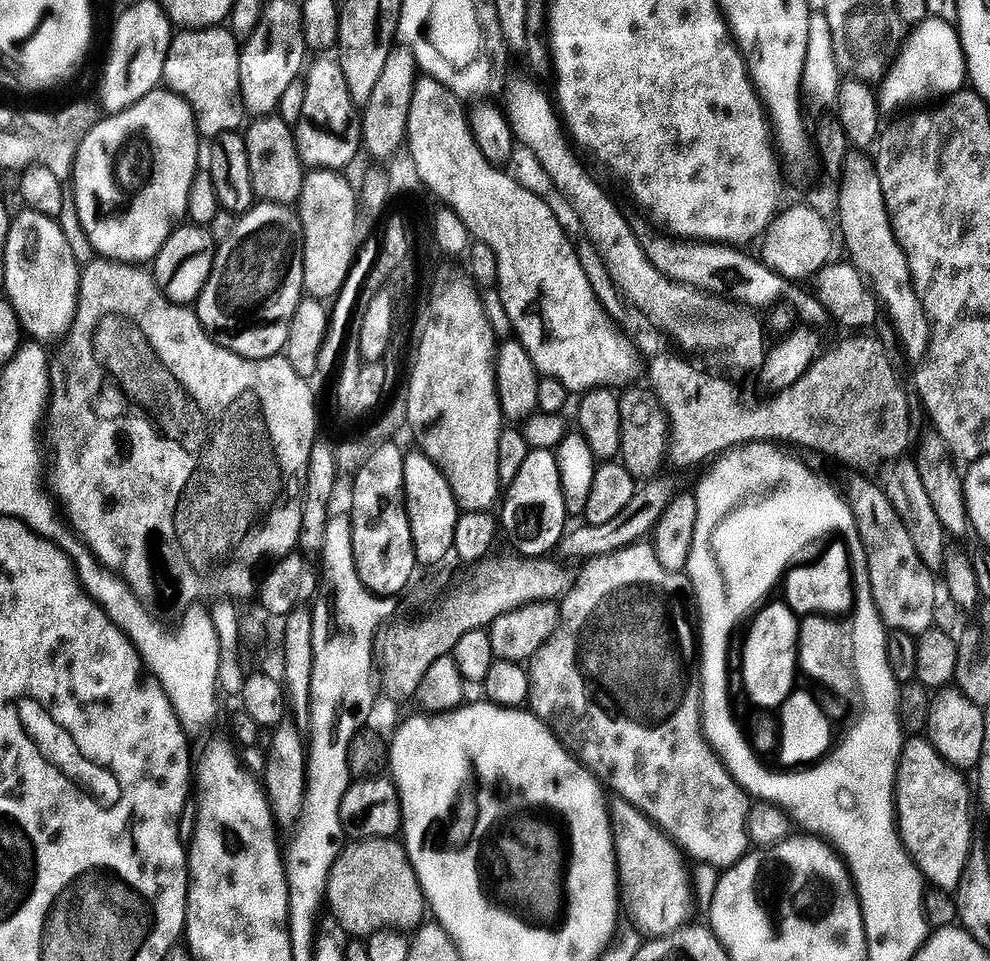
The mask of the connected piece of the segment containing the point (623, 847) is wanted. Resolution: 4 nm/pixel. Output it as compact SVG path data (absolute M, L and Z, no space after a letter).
M627 809L625 813L627 829L614 841L618 876L624 885L622 896L623 904L626 898L626 914L639 935L653 939L666 937L689 921L694 904L688 872L678 860L670 868L663 866L662 846L652 837L653 827L637 810Z

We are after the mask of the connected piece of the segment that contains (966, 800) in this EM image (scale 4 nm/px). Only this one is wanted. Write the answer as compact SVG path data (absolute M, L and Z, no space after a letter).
M905 739L901 750L900 761L897 762L895 784L895 821L900 841L908 852L908 859L916 865L921 877L929 885L932 884L940 892L955 893L968 867L972 854L972 802L974 806L974 792L968 789L964 781L965 773L947 764L939 757L935 748L927 739Z

